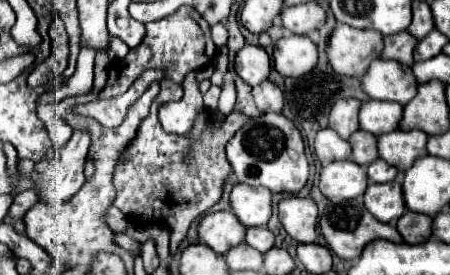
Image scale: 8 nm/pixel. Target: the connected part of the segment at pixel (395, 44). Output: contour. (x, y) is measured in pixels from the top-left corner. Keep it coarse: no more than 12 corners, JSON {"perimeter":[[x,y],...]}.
{"perimeter":[[407,31],[385,37],[383,59],[413,65],[419,41]]}

